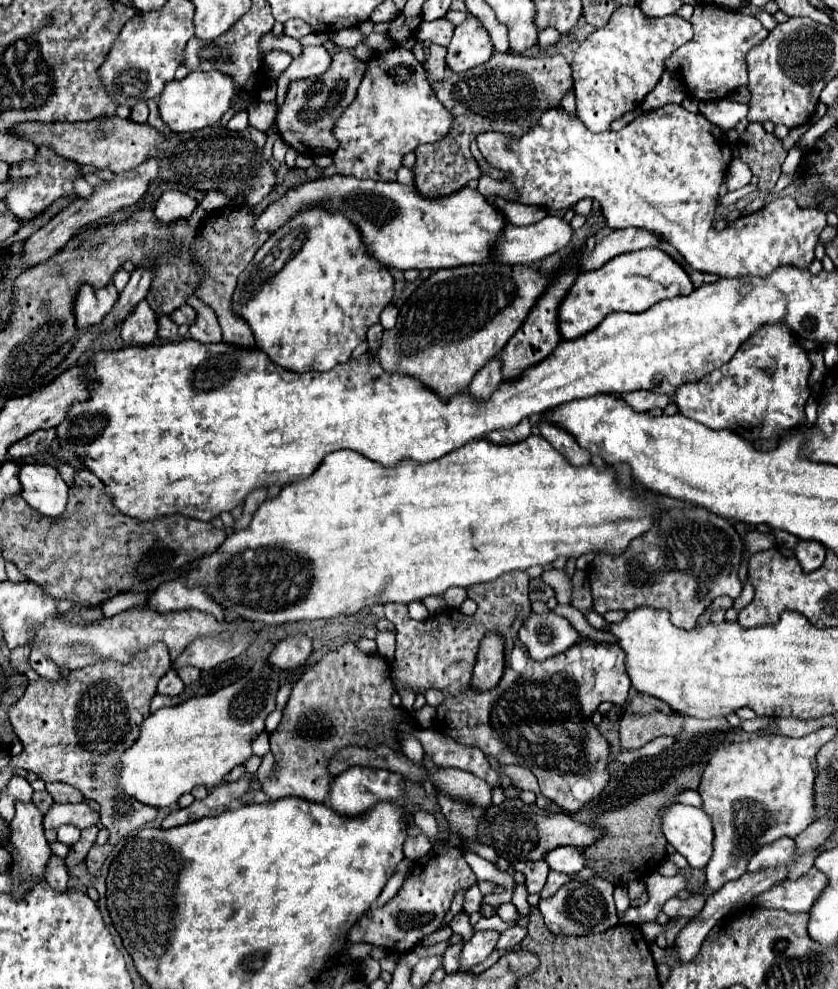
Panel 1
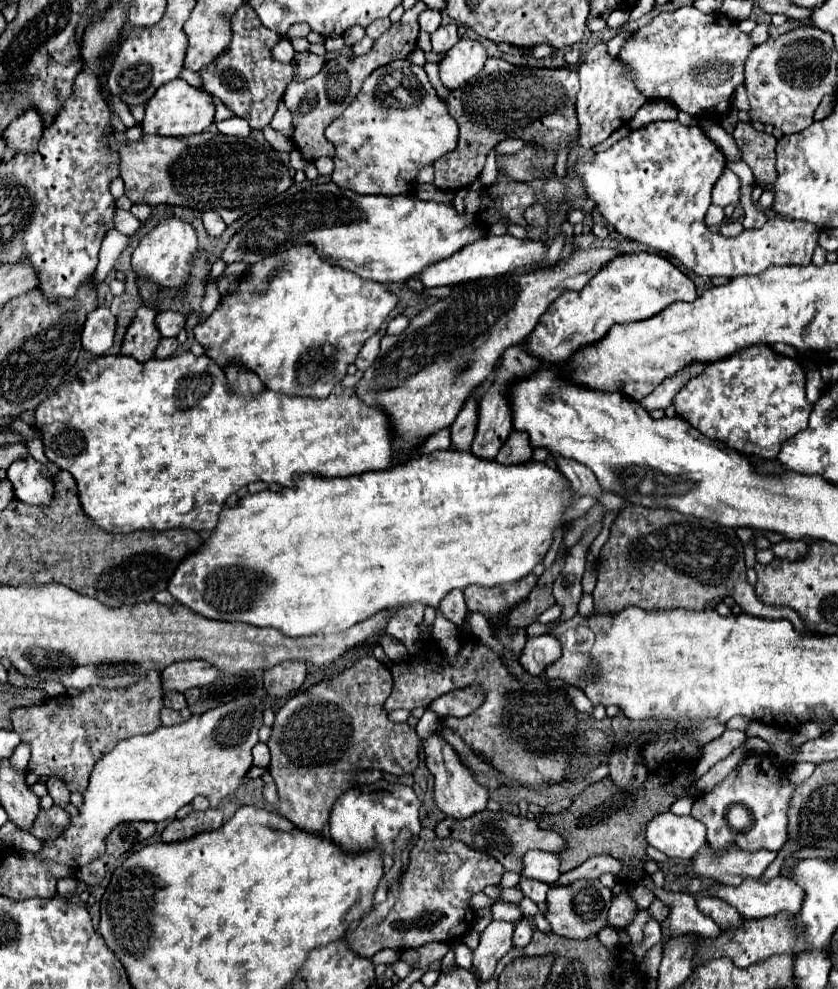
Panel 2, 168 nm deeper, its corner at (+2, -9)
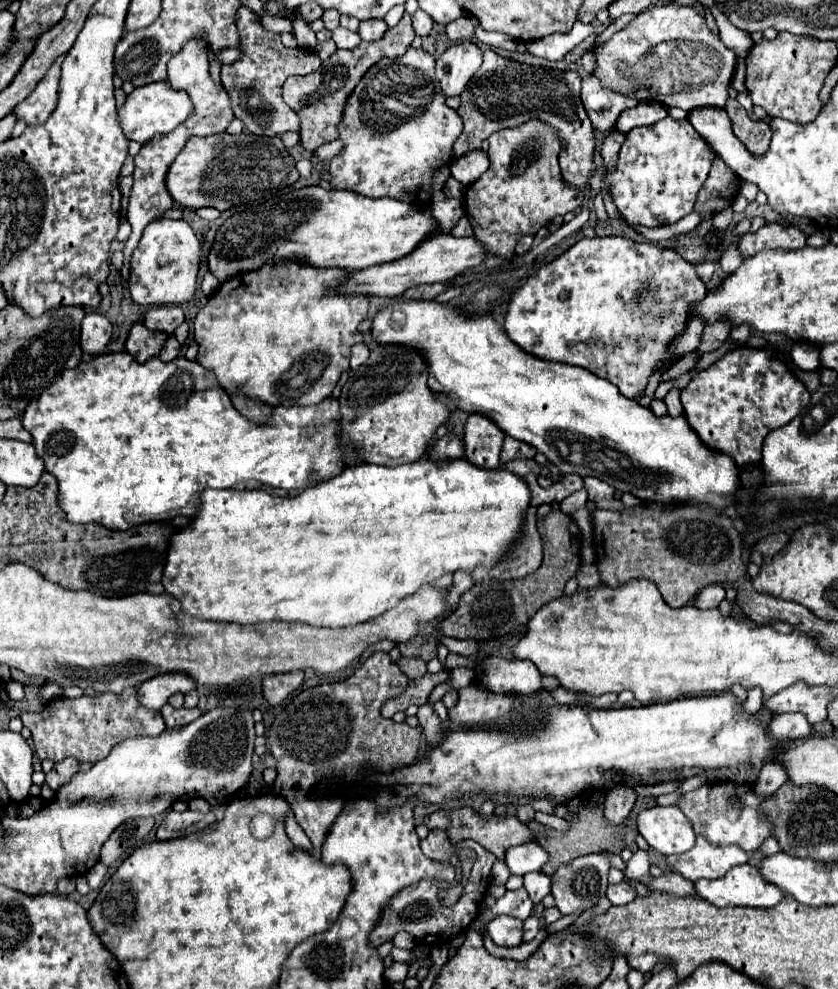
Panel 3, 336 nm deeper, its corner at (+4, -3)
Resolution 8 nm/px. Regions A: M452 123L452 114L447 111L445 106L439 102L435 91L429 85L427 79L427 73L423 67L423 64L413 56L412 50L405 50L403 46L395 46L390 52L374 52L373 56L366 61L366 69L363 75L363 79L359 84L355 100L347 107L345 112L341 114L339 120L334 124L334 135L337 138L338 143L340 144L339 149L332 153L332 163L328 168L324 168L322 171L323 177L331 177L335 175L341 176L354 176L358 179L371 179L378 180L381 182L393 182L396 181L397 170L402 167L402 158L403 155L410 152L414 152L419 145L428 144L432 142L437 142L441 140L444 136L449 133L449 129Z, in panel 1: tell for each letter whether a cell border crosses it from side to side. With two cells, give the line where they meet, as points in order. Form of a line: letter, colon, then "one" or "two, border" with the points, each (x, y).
A: one

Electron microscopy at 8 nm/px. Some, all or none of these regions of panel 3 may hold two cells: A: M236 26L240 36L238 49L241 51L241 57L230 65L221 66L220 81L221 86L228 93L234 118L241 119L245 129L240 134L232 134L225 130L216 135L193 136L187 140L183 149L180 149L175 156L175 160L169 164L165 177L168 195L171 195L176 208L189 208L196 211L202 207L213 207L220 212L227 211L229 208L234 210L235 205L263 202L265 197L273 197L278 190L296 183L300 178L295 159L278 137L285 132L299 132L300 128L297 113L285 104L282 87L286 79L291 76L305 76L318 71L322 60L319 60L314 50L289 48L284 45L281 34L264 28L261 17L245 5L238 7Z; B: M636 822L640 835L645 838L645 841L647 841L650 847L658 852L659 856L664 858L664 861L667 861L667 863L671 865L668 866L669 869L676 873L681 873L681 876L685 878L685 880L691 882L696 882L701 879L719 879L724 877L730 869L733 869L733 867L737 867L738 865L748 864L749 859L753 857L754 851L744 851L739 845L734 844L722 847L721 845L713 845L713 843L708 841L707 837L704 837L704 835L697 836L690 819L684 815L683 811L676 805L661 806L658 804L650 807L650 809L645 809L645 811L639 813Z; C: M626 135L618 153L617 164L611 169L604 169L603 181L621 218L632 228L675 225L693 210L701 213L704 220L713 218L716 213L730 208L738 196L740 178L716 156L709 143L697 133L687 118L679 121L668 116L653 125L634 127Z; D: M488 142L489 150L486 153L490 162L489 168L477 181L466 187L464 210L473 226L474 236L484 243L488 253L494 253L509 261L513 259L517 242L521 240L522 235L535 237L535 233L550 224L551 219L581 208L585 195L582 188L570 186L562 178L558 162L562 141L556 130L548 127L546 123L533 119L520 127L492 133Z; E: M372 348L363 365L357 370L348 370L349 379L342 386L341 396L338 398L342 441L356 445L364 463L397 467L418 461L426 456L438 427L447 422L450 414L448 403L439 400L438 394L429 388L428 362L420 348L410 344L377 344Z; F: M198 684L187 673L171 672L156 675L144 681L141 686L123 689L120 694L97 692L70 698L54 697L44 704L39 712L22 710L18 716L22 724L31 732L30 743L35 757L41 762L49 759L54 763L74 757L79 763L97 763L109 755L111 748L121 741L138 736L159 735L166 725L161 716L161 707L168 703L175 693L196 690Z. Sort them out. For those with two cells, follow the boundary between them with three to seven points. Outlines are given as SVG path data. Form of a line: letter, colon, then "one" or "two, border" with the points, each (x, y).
A: two, border (245, 129), (259, 135), (277, 136)
B: two, border (697, 836), (691, 848), (663, 857)
C: two, border (716, 156), (696, 197), (694, 209)
D: one
E: one
F: two, border (139, 686), (136, 692), (137, 698), (145, 706), (159, 710)

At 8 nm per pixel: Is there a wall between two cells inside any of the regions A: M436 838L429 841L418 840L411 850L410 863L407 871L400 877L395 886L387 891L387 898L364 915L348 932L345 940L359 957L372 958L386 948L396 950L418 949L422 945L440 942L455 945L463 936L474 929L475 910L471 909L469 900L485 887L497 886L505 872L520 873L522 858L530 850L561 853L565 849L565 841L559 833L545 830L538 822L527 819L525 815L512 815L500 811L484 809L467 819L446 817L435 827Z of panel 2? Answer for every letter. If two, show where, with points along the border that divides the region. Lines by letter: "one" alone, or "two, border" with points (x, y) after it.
A: two, border (436, 838), (453, 838), (464, 842), (470, 847), (483, 850), (490, 854), (506, 871)

